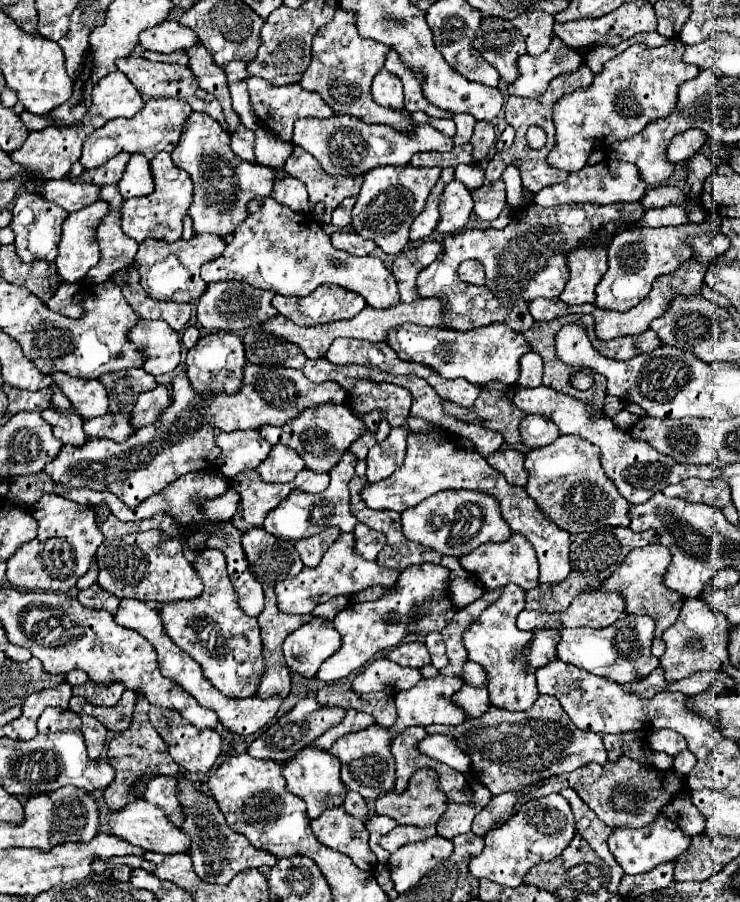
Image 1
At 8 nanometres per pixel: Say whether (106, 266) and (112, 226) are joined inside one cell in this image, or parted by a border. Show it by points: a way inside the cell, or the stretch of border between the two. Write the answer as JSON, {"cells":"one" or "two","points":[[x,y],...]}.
{"cells":"one","points":[[108,246]]}

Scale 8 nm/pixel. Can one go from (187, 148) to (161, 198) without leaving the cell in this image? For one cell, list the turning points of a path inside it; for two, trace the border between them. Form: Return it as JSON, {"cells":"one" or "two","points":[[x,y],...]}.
{"cells":"two","points":[[171,153],[174,165],[188,172],[194,184],[192,204],[188,209],[187,215]]}

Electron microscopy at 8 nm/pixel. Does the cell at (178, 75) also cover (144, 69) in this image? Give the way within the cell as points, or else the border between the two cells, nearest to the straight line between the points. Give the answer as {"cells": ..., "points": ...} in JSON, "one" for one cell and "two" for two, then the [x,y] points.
{"cells":"one","points":[[161,67]]}

